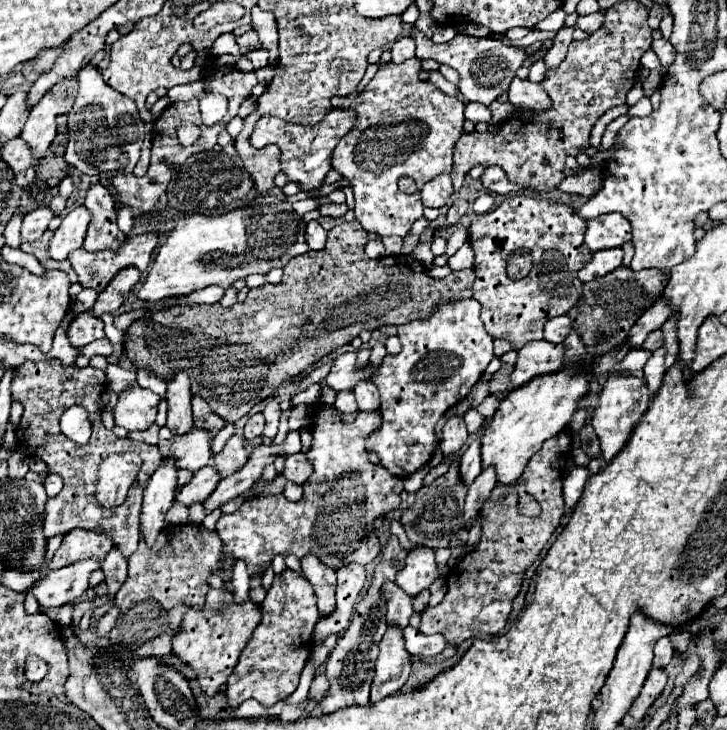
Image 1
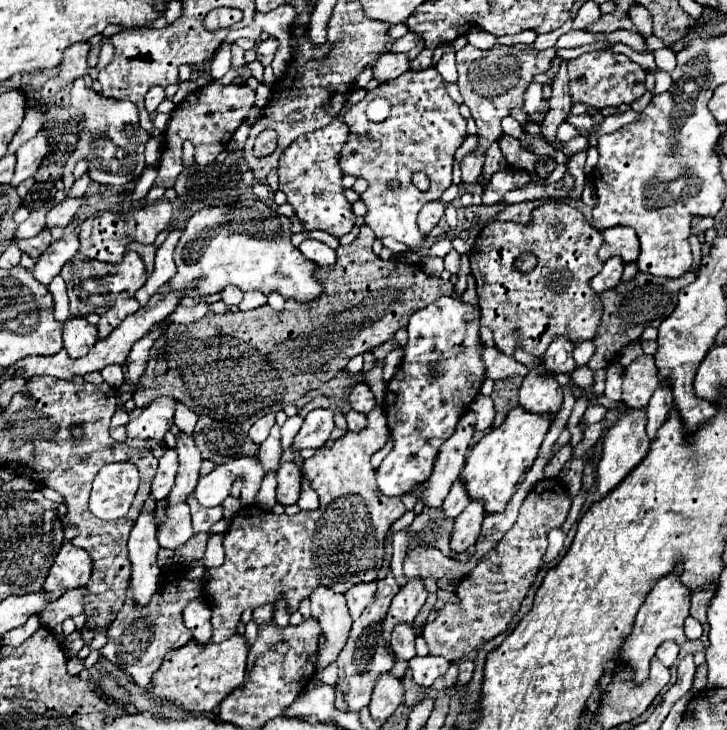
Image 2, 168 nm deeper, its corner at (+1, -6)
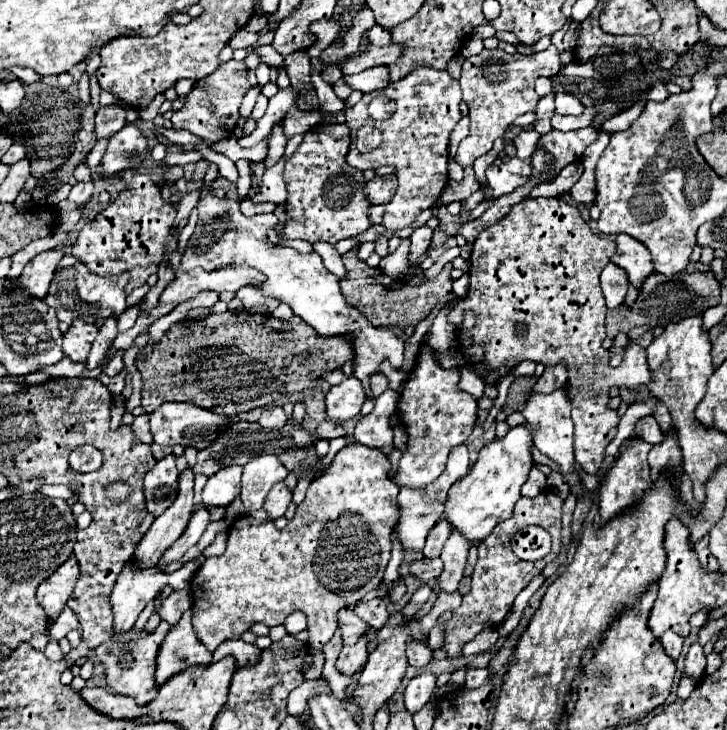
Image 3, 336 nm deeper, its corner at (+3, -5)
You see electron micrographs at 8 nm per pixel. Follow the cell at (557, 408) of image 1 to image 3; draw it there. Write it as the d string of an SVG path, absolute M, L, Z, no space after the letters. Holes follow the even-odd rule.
M528 424L512 426L504 438L494 438L492 442L484 444L470 472L450 488L444 516L470 542L474 544L482 542L494 530L496 524L512 516L514 504L520 500L520 488L528 480L528 472L534 464L532 436L534 436L532 426Z

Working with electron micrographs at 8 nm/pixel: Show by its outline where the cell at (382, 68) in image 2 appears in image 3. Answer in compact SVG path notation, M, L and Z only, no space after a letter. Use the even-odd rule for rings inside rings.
M380 66L380 68L368 68L360 74L354 76L344 76L344 80L360 92L374 92L374 90L382 90L390 80L388 80L388 66Z

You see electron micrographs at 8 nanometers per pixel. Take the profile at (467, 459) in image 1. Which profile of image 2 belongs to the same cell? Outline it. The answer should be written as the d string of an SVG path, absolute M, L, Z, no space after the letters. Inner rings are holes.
M456 481L456 483L452 485L452 489L450 489L450 493L448 493L444 505L442 505L444 519L454 521L454 519L466 509L468 503L470 503L470 499L466 497L466 489L464 489L464 485L462 485L460 481Z

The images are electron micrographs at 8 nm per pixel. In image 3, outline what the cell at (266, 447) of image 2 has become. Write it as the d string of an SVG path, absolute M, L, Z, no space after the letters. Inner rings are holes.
M262 454L262 456L256 456L252 458L246 466L244 466L244 474L242 474L242 504L246 510L260 510L264 506L264 498L266 494L270 492L270 488L278 482L278 480L284 480L288 474L288 470L284 468L284 464L278 460L278 456L274 454Z

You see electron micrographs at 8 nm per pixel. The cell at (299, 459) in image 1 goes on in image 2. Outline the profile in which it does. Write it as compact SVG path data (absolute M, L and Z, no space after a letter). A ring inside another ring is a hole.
M282 463L282 467L276 473L276 501L280 505L292 505L298 501L300 495L300 481L302 481L302 473L294 463Z

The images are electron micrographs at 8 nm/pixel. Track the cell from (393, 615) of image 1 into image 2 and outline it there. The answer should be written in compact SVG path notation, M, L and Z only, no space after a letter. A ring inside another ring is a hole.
M398 625L392 633L392 639L390 639L394 655L402 661L410 661L416 655L414 639L416 639L416 635L414 635L410 625Z

